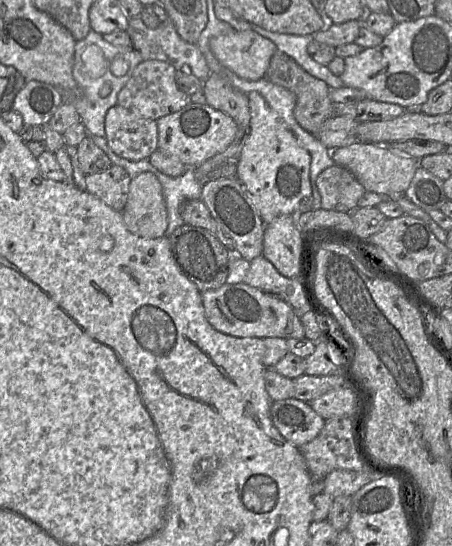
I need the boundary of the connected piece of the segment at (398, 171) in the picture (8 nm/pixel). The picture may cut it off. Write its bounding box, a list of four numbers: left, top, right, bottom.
[331,143,419,196]

